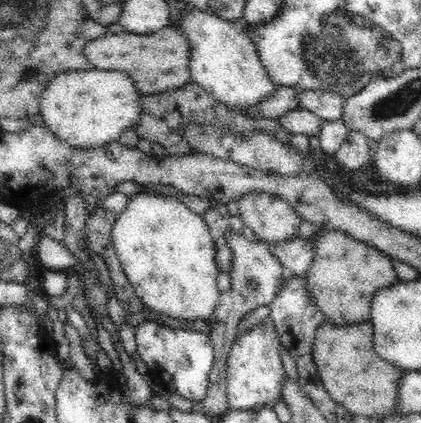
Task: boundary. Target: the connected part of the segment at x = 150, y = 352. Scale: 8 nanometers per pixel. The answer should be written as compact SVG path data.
M144 321L136 325L137 353L148 365L153 379L162 381L168 389L174 389L178 395L195 404L204 399L209 386L209 373L214 368L214 343L206 333L189 329L170 329L170 327Z

